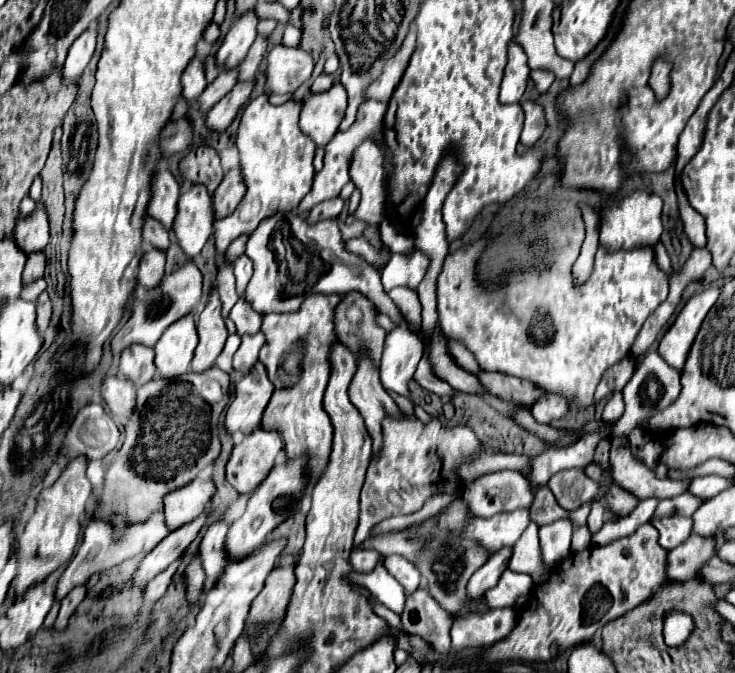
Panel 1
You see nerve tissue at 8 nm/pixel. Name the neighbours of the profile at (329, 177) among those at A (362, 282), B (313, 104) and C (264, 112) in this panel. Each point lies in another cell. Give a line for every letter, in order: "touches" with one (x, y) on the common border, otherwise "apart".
A: touches (299, 214)
B: touches (332, 139)
C: touches (307, 192)

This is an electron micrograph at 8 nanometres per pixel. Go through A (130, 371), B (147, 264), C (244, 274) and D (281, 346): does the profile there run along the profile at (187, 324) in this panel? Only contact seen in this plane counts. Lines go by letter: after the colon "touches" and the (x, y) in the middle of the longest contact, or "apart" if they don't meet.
A: touches (153, 362)
B: apart
C: apart
D: apart

